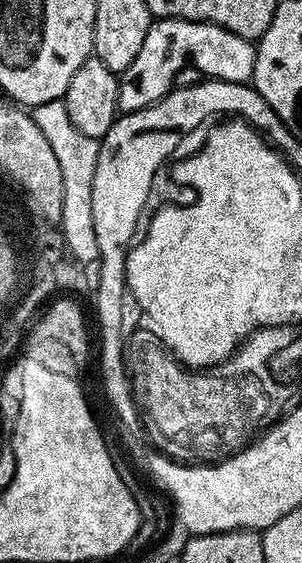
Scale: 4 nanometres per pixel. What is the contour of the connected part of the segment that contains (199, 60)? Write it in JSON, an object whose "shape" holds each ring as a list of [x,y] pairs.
{"shape":[[[161,18],[153,21],[150,32],[146,32],[146,40],[138,56],[134,56],[130,68],[118,75],[118,104],[126,114],[153,106],[170,93],[178,72],[186,67],[198,70],[212,80],[247,83],[254,72],[255,63],[256,48],[249,39],[209,22]]]}

